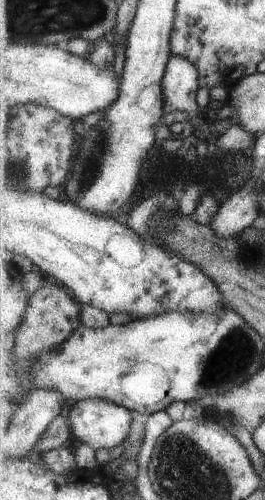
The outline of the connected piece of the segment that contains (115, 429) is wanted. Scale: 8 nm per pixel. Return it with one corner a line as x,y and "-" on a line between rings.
86,399
76,402
69,411
66,422
69,422
74,436
82,443
88,443
92,448
114,448
118,444
124,444
128,435
131,433
134,412
126,407
117,405
115,402
105,399

